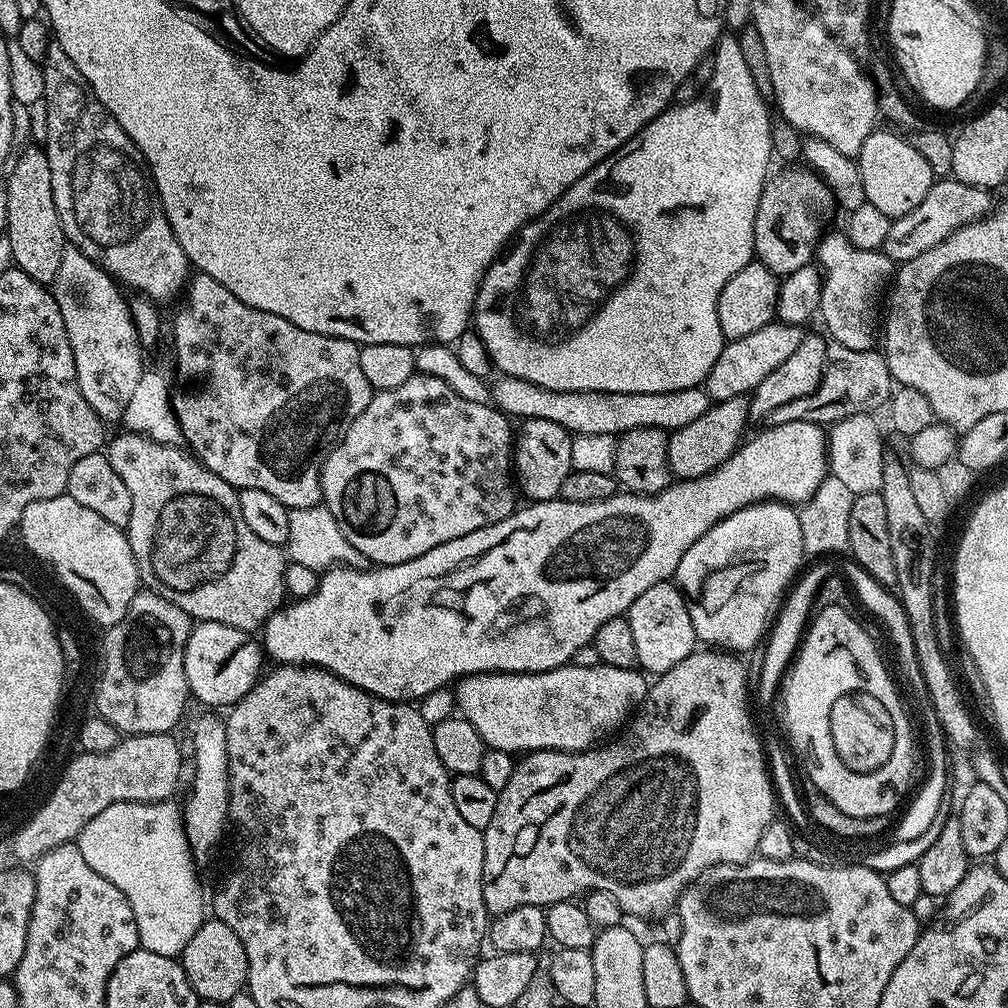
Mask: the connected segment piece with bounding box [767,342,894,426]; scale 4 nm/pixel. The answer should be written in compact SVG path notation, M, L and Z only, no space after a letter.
M832 342L828 345L828 361L820 385L810 394L794 398L794 402L786 402L786 406L778 406L778 410L768 416L767 423L782 426L786 422L810 422L831 426L851 415L872 414L875 408L883 409L893 391L894 381L883 351L850 350L850 346Z

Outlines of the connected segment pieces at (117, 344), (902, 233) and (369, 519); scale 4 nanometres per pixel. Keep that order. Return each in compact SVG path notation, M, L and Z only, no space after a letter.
M71 246L65 247L60 269L56 275L54 295L60 307L62 322L66 326L66 338L70 342L70 350L74 354L76 377L78 386L82 390L82 398L90 402L94 414L98 414L105 422L119 421L123 417L126 405L130 403L132 391L138 386L138 378L146 370L146 364L140 357L142 355L140 339L128 309L128 300L123 294L125 295L121 285L113 280L108 271L90 258L86 258L82 250Z
M955 178L937 179L926 198L922 198L922 202L918 202L918 206L910 210L910 214L902 214L893 219L882 251L894 262L918 258L918 254L926 254L926 250L938 246L962 226L987 216L994 207L992 196L993 193L987 188L966 186Z
M414 374L410 378L406 378L406 382L402 386L394 386L394 390L373 391L370 406L366 406L366 410L362 410L362 414L358 414L358 418L354 418L350 430L346 430L344 437L334 445L330 454L324 459L324 465L320 467L320 495L323 507L328 508L330 514L334 514L334 520L337 522L339 530L345 535L346 542L360 551L365 561L379 566L410 562L410 558L422 558L422 554L426 554L426 550L434 550L434 546L442 546L442 542L454 542L454 538L474 534L474 530L482 530L482 526L502 522L508 515L516 511L518 488L514 483L512 473L514 468L514 424L512 428L511 423L513 424L513 421L498 408L488 404L470 402L466 398L454 394L454 390L450 390L450 386L446 386L446 382L442 382L442 378Z

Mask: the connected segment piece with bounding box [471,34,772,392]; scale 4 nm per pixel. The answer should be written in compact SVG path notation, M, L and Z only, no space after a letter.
M721 35L715 49L714 55L714 78L710 78L708 84L703 85L700 97L694 102L685 104L676 104L670 106L660 116L652 119L645 128L634 138L627 140L613 156L607 156L597 168L591 168L570 190L566 190L558 197L545 212L536 220L525 224L519 232L516 233L511 241L510 247L494 261L488 268L488 273L484 275L484 281L480 283L480 289L476 295L476 305L472 308L471 323L474 325L474 332L480 335L480 340L484 343L484 348L488 351L488 356L492 359L492 364L497 368L497 373L505 376L513 376L526 382L534 382L534 386L542 386L551 392L669 392L670 390L686 390L687 388L699 388L704 383L704 379L714 370L714 362L718 362L718 354L722 354L726 343L722 334L722 326L718 326L718 294L722 294L722 286L742 270L754 258L754 218L758 210L758 202L762 198L764 181L770 175L768 163L772 160L772 122L768 118L768 108L764 105L764 96L760 93L760 88L756 85L756 76L752 73L752 68L748 65L748 56L744 53L744 48L735 40L735 35Z

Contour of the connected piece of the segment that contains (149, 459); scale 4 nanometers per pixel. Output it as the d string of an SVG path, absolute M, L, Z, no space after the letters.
M120 430L113 440L111 437L107 441L106 455L126 490L130 490L130 522L126 535L143 587L186 610L193 621L222 622L250 633L263 629L264 623L280 611L286 600L286 556L281 545L258 538L258 534L246 526L239 491L183 447L159 444L137 432Z

